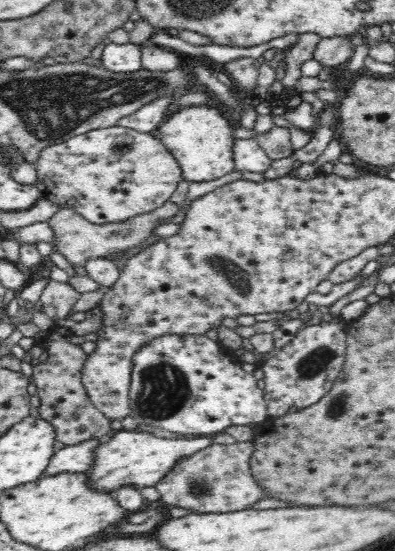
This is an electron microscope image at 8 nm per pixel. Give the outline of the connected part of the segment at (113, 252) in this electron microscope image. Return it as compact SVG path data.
M168 200L162 207L150 213L134 215L131 219L114 223L92 223L71 207L60 208L48 221L55 236L51 244L52 250L64 256L73 267L83 269L86 269L86 263L90 263L92 259L120 260L121 257L123 259L139 251L148 238L156 236L153 229L168 222L178 212L179 205Z

